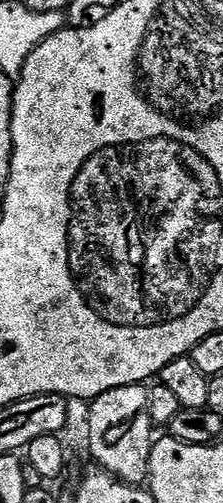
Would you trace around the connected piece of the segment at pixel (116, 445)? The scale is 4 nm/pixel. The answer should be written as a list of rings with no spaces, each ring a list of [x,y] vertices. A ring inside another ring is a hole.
[[[127,385],[106,391],[102,395],[91,398],[88,409],[88,449],[97,461],[99,468],[105,473],[111,473],[119,481],[128,485],[143,486],[148,480],[150,467],[150,451],[154,444],[154,426],[150,419],[150,399],[148,389],[144,385]]]

